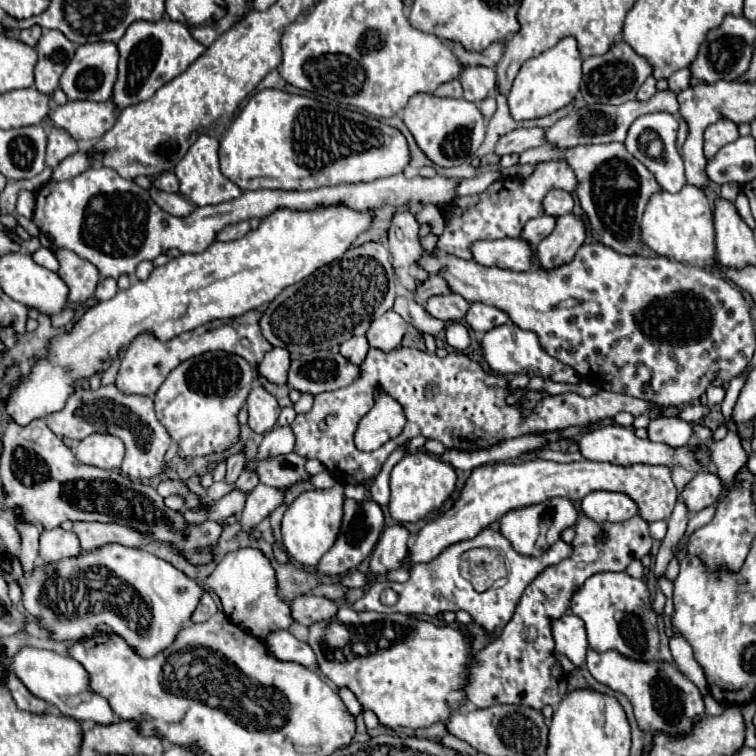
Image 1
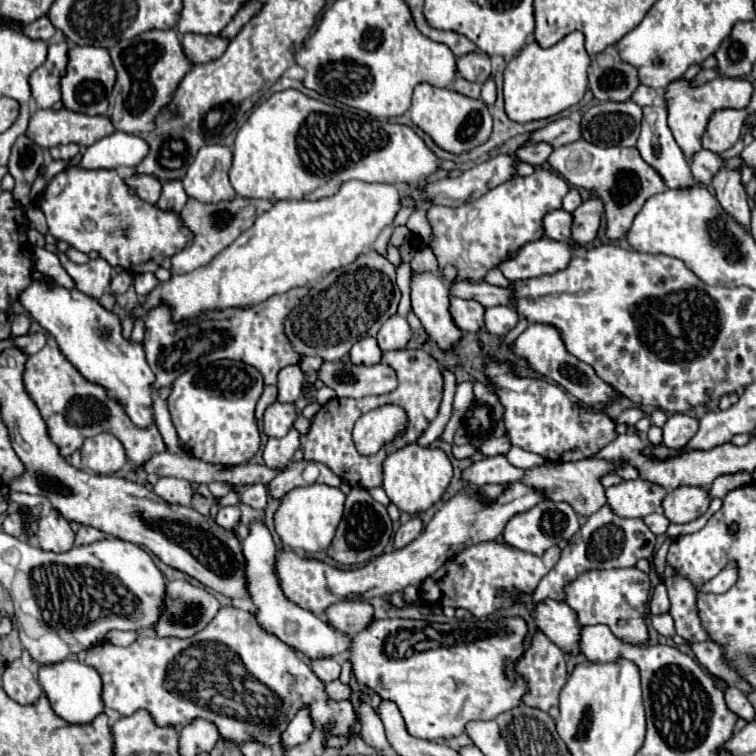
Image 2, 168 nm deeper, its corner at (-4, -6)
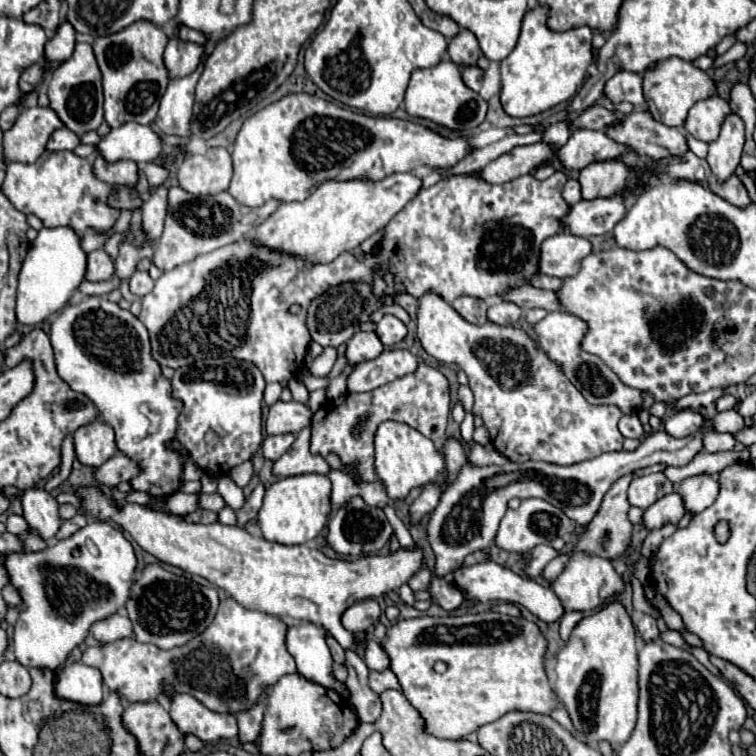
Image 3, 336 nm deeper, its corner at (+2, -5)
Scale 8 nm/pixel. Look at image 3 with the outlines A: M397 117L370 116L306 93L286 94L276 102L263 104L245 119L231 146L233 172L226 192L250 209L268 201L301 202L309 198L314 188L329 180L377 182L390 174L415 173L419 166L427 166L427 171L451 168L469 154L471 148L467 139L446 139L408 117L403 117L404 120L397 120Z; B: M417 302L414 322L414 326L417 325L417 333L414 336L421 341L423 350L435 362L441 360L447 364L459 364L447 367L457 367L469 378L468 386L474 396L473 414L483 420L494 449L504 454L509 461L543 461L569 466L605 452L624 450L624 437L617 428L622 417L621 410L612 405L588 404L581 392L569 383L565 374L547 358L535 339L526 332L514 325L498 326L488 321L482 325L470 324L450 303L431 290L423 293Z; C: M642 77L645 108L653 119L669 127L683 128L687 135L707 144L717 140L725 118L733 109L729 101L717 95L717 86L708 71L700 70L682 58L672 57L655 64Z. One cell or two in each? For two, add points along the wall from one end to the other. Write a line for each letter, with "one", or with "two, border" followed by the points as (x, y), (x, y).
A: one
B: one
C: two, border (716, 95), (699, 99), (688, 110), (683, 127)

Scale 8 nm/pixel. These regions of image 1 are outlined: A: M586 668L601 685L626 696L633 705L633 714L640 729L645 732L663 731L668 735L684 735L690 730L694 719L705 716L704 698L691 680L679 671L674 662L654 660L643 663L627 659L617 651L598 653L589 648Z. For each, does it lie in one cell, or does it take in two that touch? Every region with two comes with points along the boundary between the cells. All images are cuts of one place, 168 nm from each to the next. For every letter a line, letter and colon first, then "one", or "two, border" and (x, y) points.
A: one

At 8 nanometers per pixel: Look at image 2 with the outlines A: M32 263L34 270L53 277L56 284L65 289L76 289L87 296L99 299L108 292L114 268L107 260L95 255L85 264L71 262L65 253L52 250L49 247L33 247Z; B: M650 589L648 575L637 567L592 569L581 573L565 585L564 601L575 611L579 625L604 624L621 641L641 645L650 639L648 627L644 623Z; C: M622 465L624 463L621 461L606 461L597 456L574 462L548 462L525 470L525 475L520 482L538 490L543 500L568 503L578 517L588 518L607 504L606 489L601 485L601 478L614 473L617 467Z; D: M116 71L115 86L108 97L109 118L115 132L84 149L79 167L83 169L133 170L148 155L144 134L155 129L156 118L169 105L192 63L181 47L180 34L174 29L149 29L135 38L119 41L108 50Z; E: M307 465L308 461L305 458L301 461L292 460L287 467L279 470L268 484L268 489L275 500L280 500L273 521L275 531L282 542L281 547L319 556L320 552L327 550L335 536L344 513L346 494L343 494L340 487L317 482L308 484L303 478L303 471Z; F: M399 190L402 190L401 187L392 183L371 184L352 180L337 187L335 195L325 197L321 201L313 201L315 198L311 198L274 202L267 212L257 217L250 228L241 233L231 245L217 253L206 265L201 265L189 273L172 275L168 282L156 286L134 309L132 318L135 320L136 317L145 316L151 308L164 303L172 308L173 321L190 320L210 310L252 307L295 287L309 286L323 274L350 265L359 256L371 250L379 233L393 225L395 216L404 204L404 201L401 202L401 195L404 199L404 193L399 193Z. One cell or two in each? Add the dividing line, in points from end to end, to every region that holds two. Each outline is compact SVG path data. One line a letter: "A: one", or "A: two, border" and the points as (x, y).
A: two, border (56, 252), (55, 255), (76, 287)
B: one
C: one
D: two, border (115, 130), (129, 132), (142, 135)
E: two, border (308, 484), (291, 488), (279, 499)
F: one

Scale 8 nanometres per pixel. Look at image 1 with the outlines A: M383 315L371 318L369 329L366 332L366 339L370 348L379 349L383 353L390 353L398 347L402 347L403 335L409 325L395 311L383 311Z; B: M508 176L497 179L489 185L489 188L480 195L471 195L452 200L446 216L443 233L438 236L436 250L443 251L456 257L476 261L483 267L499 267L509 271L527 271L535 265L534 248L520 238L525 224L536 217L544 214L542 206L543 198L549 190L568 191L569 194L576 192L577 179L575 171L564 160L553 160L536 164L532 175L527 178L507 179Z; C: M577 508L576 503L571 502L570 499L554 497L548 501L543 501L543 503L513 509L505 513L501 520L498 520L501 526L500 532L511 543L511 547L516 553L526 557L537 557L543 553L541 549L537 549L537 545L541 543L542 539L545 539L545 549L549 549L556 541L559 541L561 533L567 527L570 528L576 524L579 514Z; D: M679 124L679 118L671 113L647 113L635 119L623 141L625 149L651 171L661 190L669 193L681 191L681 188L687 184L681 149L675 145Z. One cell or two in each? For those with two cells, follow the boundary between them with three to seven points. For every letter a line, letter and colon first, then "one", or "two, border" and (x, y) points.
A: one
B: two, border (519, 238), (506, 237), (475, 240), (469, 246), (472, 259)
C: one
D: one

